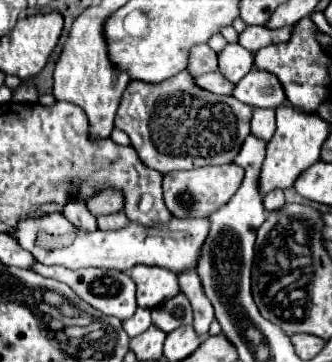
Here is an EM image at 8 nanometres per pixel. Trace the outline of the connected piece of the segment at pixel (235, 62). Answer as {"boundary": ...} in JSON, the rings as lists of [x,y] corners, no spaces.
{"boundary":[[[229,43],[223,51],[217,53],[219,57],[219,73],[231,83],[239,83],[251,69],[253,69],[253,55],[237,43]]]}

